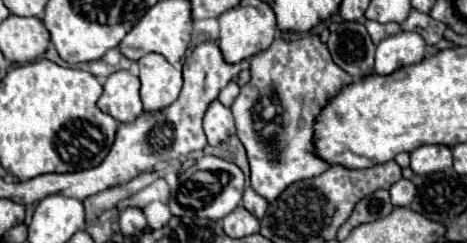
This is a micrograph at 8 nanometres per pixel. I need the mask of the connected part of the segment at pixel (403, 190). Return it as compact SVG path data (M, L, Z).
M400 178L392 188L390 188L390 196L392 196L392 204L394 206L410 206L410 202L416 196L416 186L412 184L412 180Z

